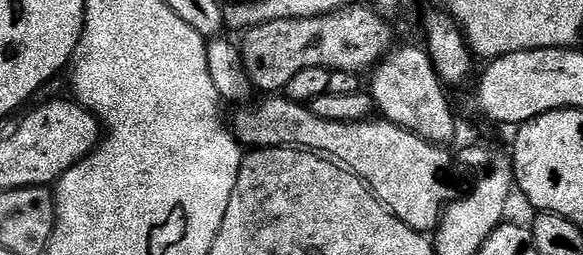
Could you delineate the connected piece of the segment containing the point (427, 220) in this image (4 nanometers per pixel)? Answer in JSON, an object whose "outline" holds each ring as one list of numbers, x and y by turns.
{"outline":[[266,96,263,102,255,106,246,104,234,118,233,137,246,148,285,148,287,150,307,150,310,154,319,154,343,170,355,174,370,189,375,200,396,220,408,224,408,228,419,232,433,232,438,228,442,212,455,201,454,170,456,162,449,149,441,145,425,142,420,136,400,128,385,120,363,120,361,122,336,122,324,120,313,114,309,105,291,102,284,96]]}

